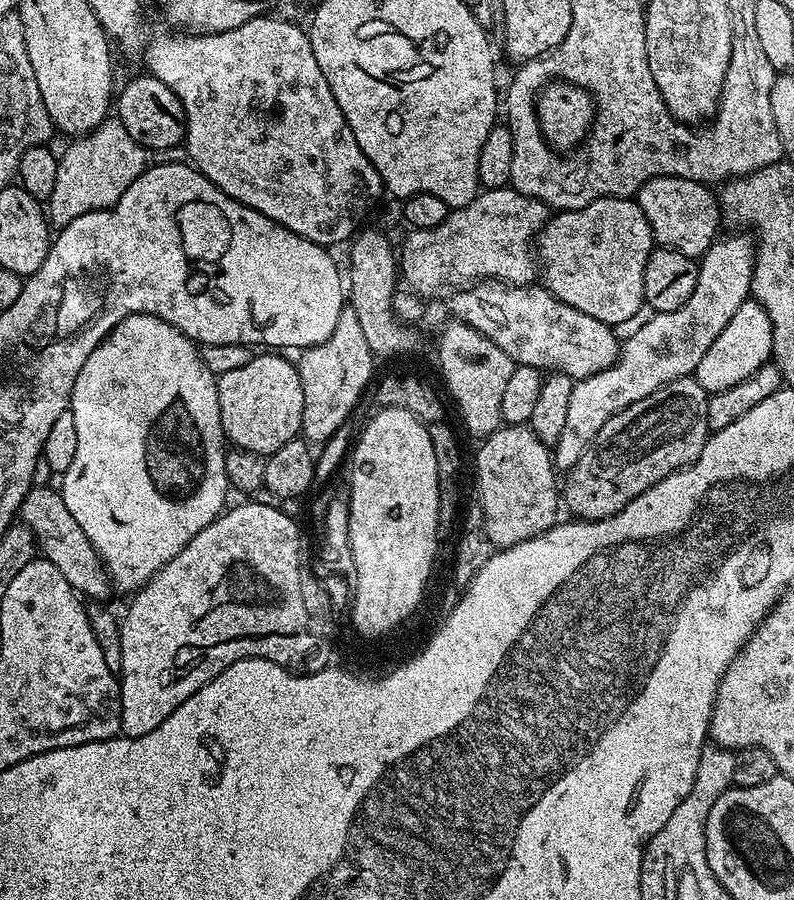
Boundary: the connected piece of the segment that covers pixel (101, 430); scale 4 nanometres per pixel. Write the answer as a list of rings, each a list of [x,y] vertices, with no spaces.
[[[157,316],[122,318],[122,322],[118,322],[118,326],[114,326],[114,330],[110,330],[108,337],[88,355],[86,366],[78,370],[70,405],[70,411],[74,414],[74,426],[78,429],[78,451],[74,454],[74,462],[70,462],[70,470],[62,474],[62,480],[64,480],[62,495],[70,514],[74,514],[78,526],[82,526],[86,538],[90,538],[94,550],[100,556],[100,561],[107,568],[108,579],[111,580],[112,587],[117,593],[132,594],[143,588],[146,581],[158,569],[166,566],[170,558],[174,558],[186,547],[190,538],[194,538],[194,534],[210,526],[210,522],[214,522],[216,517],[225,511],[224,499],[230,495],[230,489],[226,478],[226,462],[224,461],[226,441],[220,421],[217,379],[214,374],[210,374],[210,370],[206,370],[206,362],[202,362],[200,357],[200,348],[193,340],[174,326],[162,322],[162,318]]]

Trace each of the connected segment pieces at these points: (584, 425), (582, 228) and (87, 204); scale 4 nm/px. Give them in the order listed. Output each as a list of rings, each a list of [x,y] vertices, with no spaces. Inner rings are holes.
[[[748,234],[728,235],[732,236],[717,239],[699,257],[698,286],[694,286],[694,294],[690,294],[678,310],[655,313],[642,330],[637,330],[629,340],[621,343],[620,357],[609,368],[573,383],[566,426],[562,429],[562,438],[558,438],[554,445],[557,469],[572,468],[574,462],[582,458],[582,450],[590,446],[594,434],[598,434],[614,414],[626,410],[626,406],[634,402],[642,402],[646,394],[654,394],[654,390],[678,378],[693,375],[698,362],[702,362],[702,354],[706,354],[714,338],[726,330],[726,322],[738,314],[738,306],[750,298],[752,271],[756,265],[753,237]]]
[[[623,196],[598,198],[578,210],[549,215],[534,241],[538,276],[554,298],[615,326],[645,307],[644,271],[654,241],[652,227],[635,199]]]
[[[116,116],[108,117],[94,131],[73,139],[69,144],[58,158],[57,181],[51,198],[46,202],[49,223],[58,230],[82,214],[112,208],[148,166],[147,151],[130,137]]]

